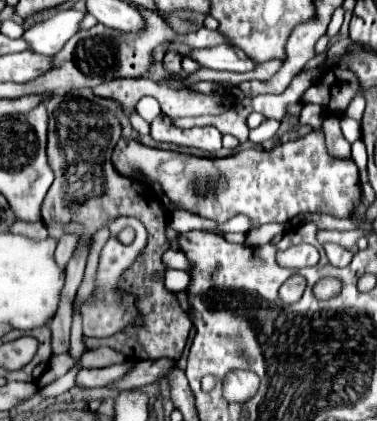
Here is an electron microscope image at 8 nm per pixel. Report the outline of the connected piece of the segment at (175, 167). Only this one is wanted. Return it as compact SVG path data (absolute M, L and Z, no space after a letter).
M312 131L302 139L282 143L270 151L244 149L228 157L212 159L152 149L122 137L112 153L112 163L124 177L138 179L146 185L160 185L176 207L218 223L240 213L248 215L256 225L288 223L300 213L314 211L344 219L354 211L354 201L360 197L356 163L352 159L330 157L322 131Z

